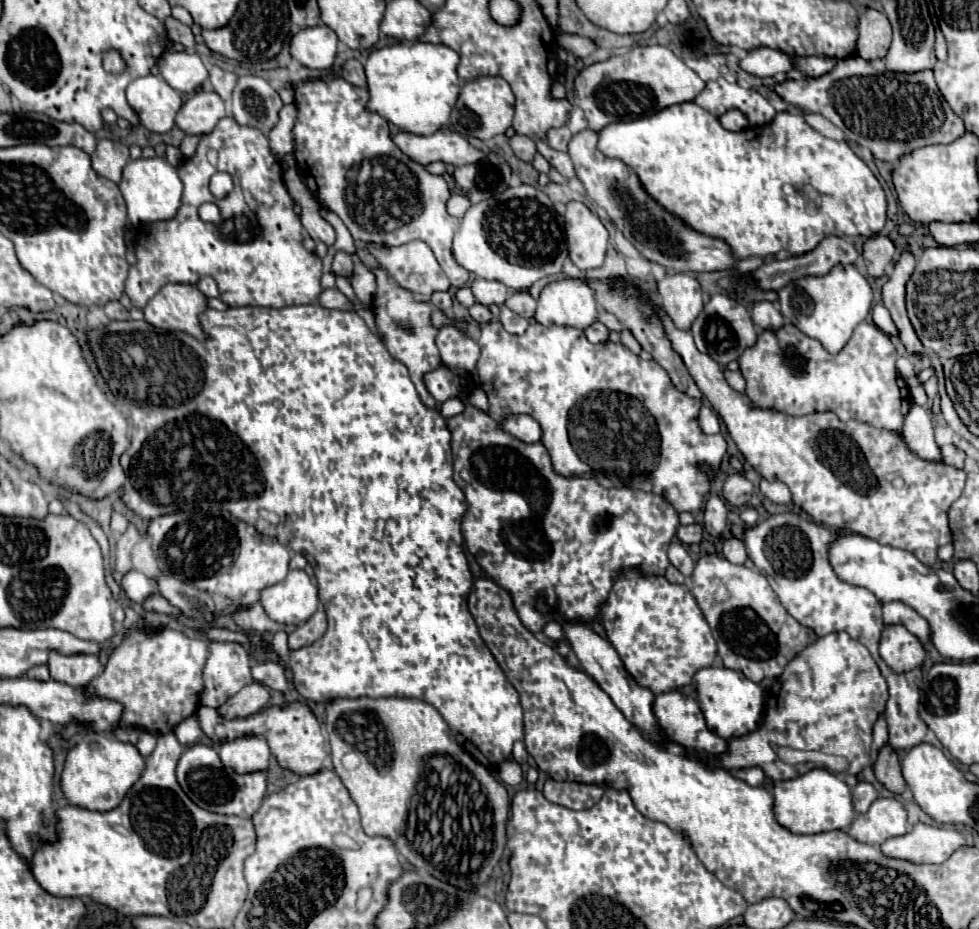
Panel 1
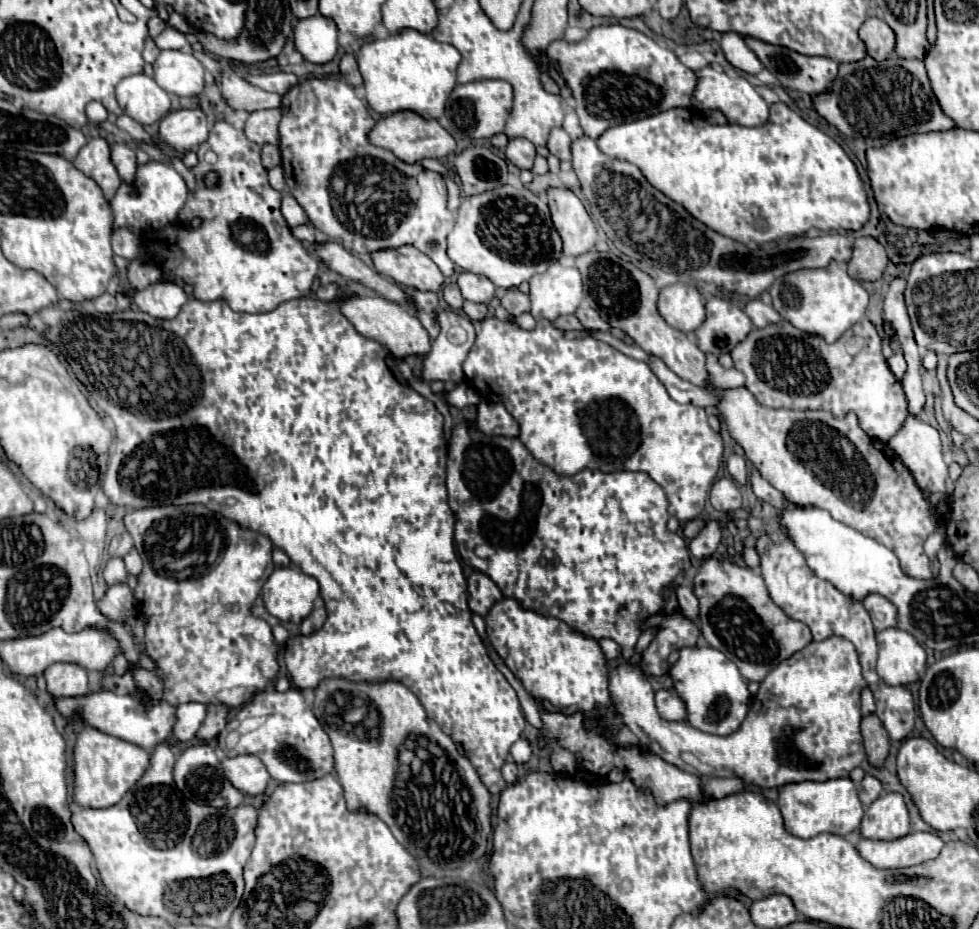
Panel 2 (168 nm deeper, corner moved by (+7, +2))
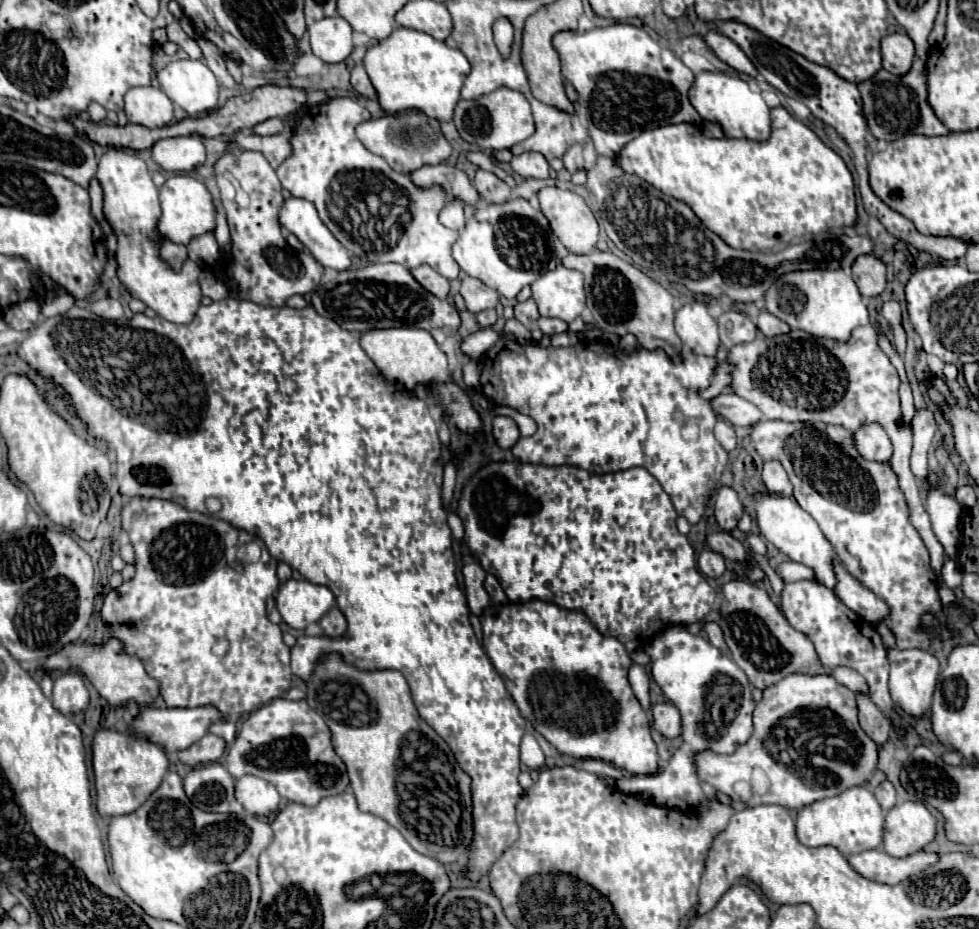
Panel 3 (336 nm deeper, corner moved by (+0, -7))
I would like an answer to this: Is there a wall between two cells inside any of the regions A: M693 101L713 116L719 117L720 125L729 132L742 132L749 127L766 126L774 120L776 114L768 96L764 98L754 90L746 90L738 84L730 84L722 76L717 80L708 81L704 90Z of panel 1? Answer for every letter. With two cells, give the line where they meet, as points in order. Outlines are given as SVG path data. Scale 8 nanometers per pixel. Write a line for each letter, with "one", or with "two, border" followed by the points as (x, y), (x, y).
A: two, border (719, 117), (727, 109), (739, 109), (751, 126)

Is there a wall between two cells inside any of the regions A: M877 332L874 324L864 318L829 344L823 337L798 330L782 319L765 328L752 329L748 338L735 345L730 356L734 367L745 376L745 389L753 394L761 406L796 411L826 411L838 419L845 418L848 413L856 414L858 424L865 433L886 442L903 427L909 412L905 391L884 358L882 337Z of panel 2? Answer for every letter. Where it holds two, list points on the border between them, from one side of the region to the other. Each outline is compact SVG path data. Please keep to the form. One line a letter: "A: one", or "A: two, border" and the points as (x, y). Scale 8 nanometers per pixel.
A: one

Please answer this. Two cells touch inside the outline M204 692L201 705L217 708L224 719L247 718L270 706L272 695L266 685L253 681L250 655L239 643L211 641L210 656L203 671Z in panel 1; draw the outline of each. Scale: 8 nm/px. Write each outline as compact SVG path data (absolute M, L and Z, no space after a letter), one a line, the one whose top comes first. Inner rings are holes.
M211 641L203 679L201 705L220 708L243 686L253 682L249 652L239 643Z
M253 681L251 684L243 686L236 695L222 704L218 712L224 719L247 718L257 712L264 711L270 706L270 696L272 695L266 685Z

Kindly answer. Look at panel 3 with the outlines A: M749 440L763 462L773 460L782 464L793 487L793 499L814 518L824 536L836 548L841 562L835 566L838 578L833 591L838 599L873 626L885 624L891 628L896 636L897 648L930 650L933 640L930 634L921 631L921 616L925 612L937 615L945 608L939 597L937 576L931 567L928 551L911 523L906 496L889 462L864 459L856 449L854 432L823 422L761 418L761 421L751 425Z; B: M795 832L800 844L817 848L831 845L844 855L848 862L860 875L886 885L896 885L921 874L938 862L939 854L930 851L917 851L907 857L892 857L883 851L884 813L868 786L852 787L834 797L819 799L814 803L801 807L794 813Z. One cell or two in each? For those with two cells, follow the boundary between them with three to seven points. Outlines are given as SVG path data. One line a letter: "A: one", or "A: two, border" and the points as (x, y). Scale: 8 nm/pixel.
A: two, border (839, 564), (865, 586), (874, 591), (887, 605), (890, 613), (883, 623)
B: two, border (880, 848), (861, 850), (847, 856)

